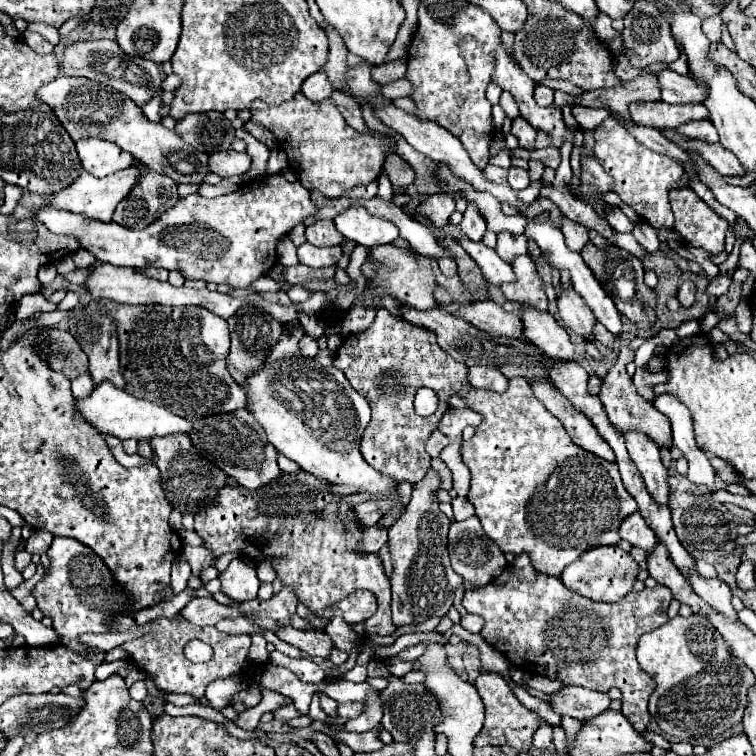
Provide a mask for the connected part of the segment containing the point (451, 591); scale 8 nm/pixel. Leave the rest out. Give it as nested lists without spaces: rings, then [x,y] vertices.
[[[431,470],[427,476],[413,486],[411,502],[407,512],[389,528],[389,550],[393,562],[393,622],[395,626],[411,626],[415,618],[445,616],[453,606],[455,590],[461,584],[461,576],[449,564],[447,554],[447,532],[451,520],[439,510],[435,492],[439,490],[439,478]]]

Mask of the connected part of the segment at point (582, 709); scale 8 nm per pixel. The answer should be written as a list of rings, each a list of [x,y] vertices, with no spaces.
[[[565,686],[551,694],[549,706],[559,716],[573,716],[577,720],[589,720],[609,708],[611,698],[603,692],[587,690],[581,686]]]

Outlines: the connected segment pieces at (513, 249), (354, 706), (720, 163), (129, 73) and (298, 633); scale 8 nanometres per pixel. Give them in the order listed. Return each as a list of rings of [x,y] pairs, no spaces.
[[[501,232],[497,236],[497,248],[495,252],[507,262],[511,264],[515,260],[515,256],[519,254],[527,254],[527,238],[525,236],[511,236],[509,232]]]
[[[347,702],[347,704],[339,704],[339,716],[343,718],[355,718],[363,712],[363,704],[361,702]]]
[[[687,138],[691,140],[691,148],[699,148],[699,156],[707,160],[719,174],[723,176],[743,176],[745,168],[739,164],[735,154],[725,150],[721,144],[703,144],[703,140]]]
[[[89,40],[89,42],[71,42],[63,52],[61,70],[65,76],[83,76],[89,80],[103,82],[113,86],[115,90],[129,96],[135,104],[145,104],[155,92],[161,88],[161,72],[155,62],[147,62],[143,58],[127,56],[117,42],[113,40]]]
[[[277,624],[275,636],[299,650],[303,650],[309,656],[321,656],[327,658],[333,650],[331,638],[323,630],[297,630],[291,624]]]

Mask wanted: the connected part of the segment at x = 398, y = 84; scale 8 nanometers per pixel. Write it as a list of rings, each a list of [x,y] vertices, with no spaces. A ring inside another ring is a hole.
[[[405,78],[395,80],[395,82],[391,82],[391,84],[385,84],[385,86],[383,86],[383,96],[391,98],[391,100],[395,100],[395,98],[399,98],[399,96],[411,96],[411,84],[407,84]]]

